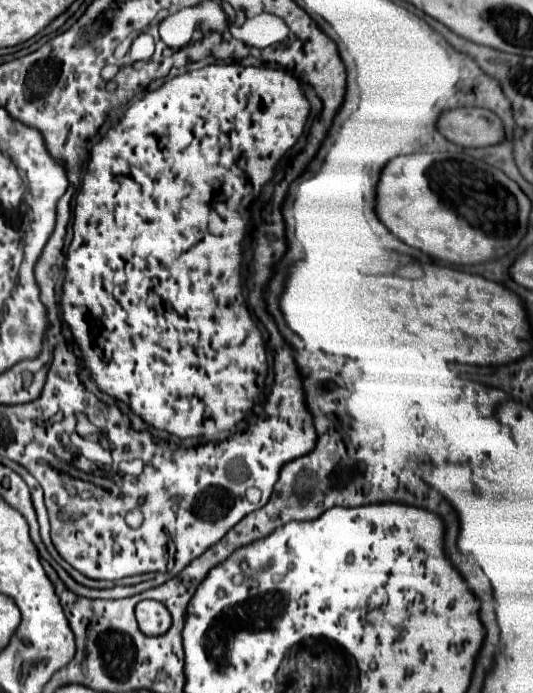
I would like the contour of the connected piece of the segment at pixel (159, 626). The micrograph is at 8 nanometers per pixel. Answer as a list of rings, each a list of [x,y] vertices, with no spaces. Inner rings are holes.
[[[142,600],[136,606],[136,620],[140,630],[148,636],[162,636],[172,626],[170,612],[164,608],[162,602],[156,600]]]

